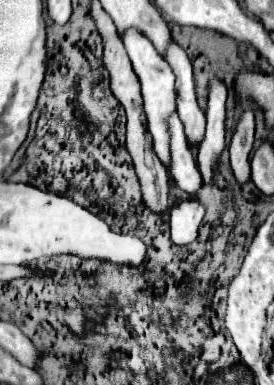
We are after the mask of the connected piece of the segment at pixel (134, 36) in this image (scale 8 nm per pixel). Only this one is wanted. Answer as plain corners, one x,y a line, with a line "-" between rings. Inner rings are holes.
127,28
119,36
121,36
121,42
129,54
131,64
133,64
133,72
137,74
137,78
141,82
143,108
145,108
145,116
147,116
147,128
153,136
153,148
157,152
159,160
167,166
169,164
169,134
165,128
165,120
171,112
175,112
175,86
173,86
175,76
173,76
169,64
165,64
163,56
153,48
153,44
137,28

